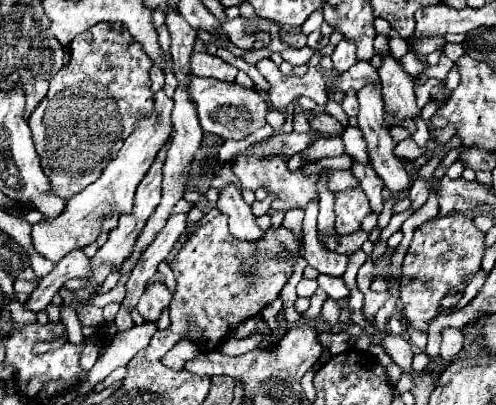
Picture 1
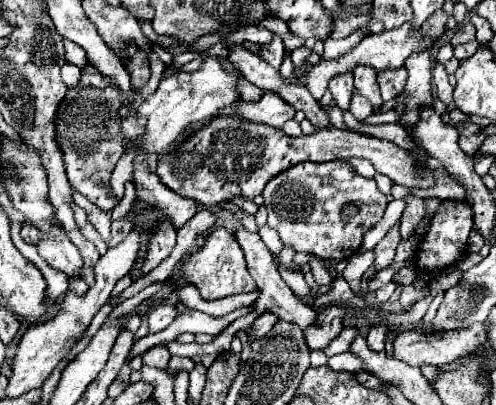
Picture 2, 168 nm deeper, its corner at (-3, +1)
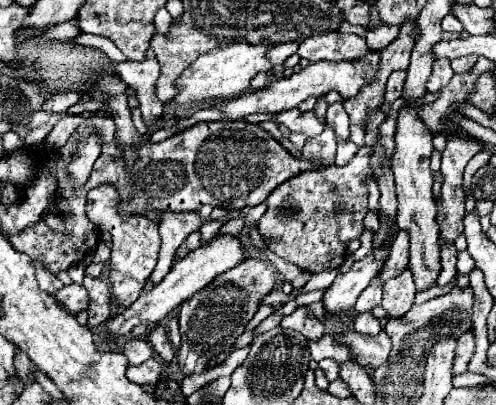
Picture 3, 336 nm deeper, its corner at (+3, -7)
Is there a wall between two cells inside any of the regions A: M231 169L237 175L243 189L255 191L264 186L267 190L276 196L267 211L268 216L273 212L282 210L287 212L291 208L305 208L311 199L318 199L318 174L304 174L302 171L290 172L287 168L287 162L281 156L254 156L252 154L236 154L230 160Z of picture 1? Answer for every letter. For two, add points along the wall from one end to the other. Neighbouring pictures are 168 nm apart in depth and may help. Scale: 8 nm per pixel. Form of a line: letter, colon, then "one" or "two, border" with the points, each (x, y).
A: one

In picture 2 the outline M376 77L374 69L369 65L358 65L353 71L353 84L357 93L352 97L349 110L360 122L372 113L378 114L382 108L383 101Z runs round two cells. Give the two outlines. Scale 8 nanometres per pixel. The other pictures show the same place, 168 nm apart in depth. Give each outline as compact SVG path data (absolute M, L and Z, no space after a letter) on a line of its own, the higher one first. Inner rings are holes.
M358 65L353 71L353 84L358 95L362 95L371 102L373 106L373 114L378 114L378 110L382 108L382 97L376 82L374 69L369 65Z
M356 93L352 97L349 110L350 113L352 113L352 115L354 116L354 118L356 118L356 120L362 122L373 113L373 106L366 97L358 95L358 93Z

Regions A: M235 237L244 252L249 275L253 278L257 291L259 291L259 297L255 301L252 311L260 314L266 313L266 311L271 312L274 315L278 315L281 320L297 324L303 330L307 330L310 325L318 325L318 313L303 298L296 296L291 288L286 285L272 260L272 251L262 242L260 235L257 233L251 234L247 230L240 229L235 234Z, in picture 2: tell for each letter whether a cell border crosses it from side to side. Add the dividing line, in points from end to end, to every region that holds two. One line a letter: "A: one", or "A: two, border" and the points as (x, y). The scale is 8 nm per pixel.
A: one

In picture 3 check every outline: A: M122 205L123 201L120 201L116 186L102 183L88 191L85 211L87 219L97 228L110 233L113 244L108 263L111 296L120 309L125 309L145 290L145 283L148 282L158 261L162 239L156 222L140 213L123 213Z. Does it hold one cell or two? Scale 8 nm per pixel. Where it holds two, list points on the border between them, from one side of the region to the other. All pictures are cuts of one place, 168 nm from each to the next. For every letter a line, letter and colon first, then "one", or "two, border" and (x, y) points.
A: one

